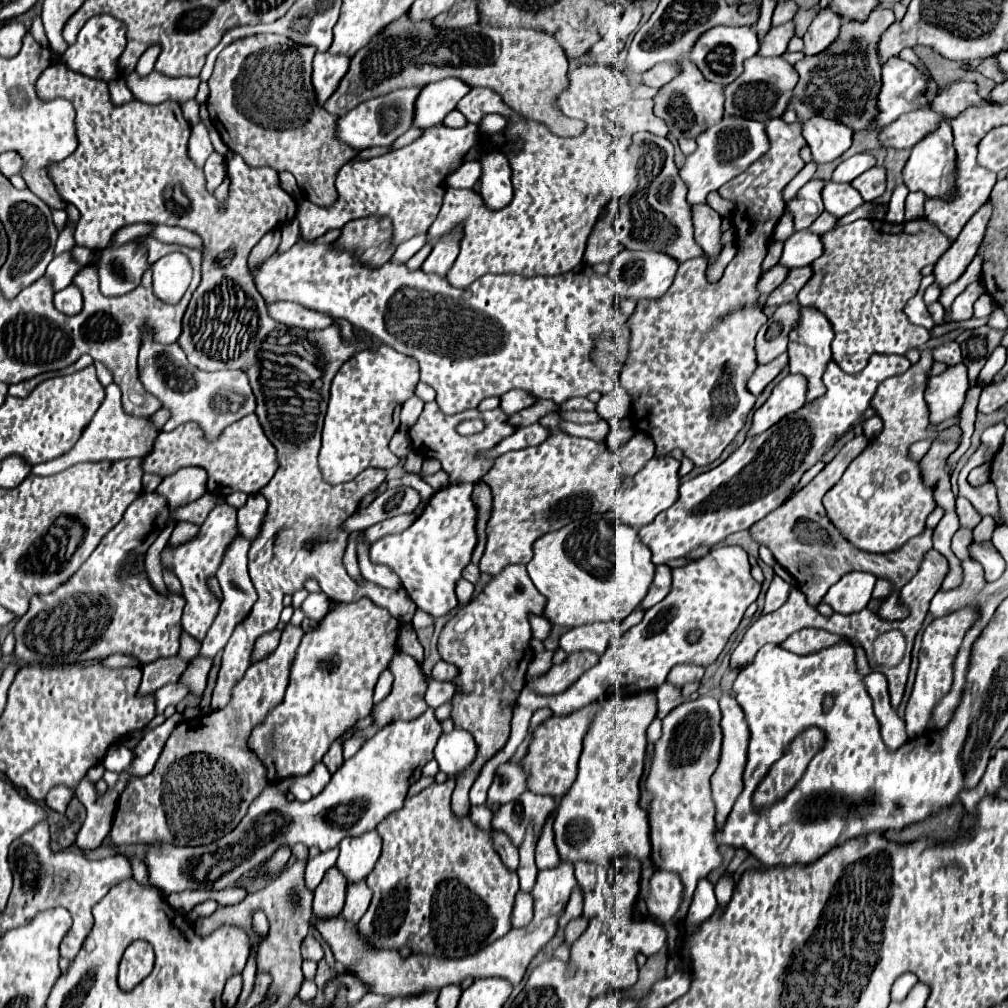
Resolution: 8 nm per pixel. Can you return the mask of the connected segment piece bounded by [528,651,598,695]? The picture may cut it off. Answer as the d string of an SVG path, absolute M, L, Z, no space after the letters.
M578 651L566 657L562 665L554 665L546 675L528 681L528 687L538 691L540 695L556 695L566 691L584 671L598 663L598 655L592 651Z

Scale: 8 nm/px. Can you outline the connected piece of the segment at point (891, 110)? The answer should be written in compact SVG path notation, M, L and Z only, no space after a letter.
M892 57L882 67L882 87L878 95L878 119L874 127L882 129L906 111L926 107L926 77L900 57Z

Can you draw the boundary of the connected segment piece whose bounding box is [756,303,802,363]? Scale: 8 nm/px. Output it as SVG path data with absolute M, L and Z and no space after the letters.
M782 303L782 307L776 307L768 323L760 327L756 337L758 363L770 363L786 351L788 333L800 323L800 309L798 303Z

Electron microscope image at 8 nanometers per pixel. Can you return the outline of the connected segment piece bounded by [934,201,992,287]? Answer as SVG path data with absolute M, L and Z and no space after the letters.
M986 201L964 225L954 245L938 259L938 263L934 265L934 275L940 287L954 283L964 273L964 269L970 265L970 261L974 259L984 239L986 223L990 221L990 215L992 215L992 207L990 207L990 201Z

